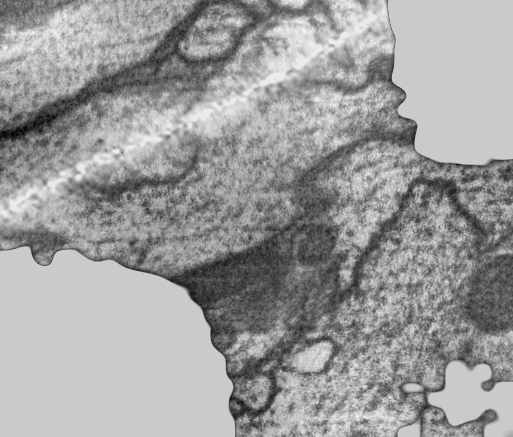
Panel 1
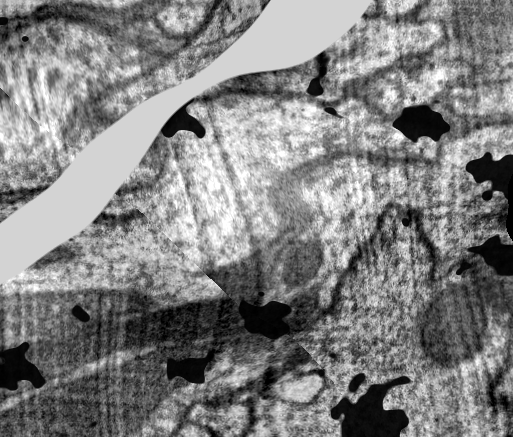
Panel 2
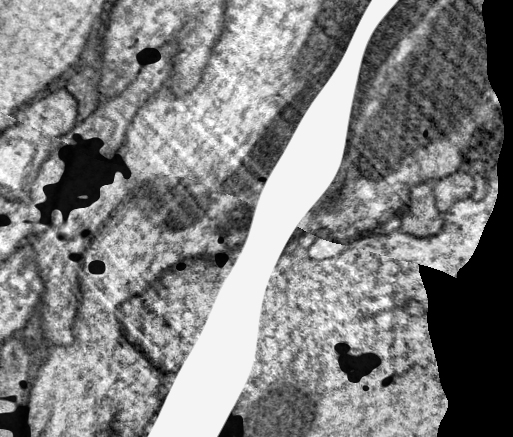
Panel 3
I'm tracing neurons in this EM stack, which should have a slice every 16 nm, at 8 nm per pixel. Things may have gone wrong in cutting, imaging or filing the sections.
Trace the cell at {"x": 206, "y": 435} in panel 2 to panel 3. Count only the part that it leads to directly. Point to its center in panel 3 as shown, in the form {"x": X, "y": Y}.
{"x": 448, "y": 191}

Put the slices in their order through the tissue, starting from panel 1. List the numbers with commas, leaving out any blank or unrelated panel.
1, 2, 3

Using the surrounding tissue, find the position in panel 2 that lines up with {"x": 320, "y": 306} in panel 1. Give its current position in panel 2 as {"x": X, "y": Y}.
{"x": 297, "y": 321}

